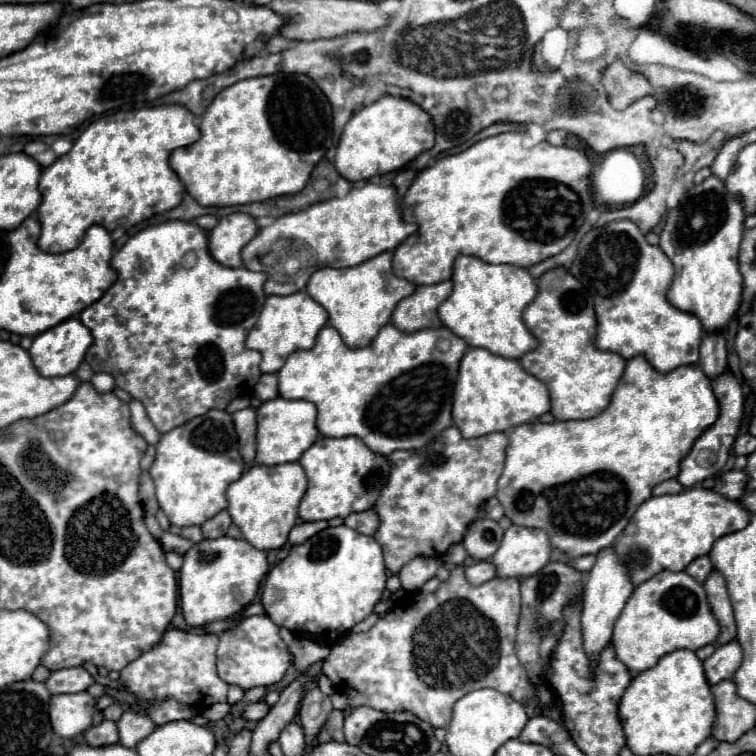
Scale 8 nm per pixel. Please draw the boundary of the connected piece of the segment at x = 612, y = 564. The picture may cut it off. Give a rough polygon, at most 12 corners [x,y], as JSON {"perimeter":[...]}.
{"perimeter":[[603,548],[583,584],[583,646],[597,662],[633,592]]}

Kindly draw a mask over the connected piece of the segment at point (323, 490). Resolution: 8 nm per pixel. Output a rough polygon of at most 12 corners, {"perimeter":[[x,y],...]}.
{"perimeter":[[325,438],[301,456],[303,522],[375,506],[387,456]]}

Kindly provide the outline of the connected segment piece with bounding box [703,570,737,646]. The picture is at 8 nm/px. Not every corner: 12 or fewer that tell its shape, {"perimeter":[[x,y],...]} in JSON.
{"perimeter":[[717,570],[703,582],[721,624],[715,646],[737,634],[725,578]]}

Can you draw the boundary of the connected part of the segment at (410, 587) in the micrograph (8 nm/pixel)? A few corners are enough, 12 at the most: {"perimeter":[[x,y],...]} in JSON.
{"perimeter":[[413,558],[399,570],[401,586],[419,592],[435,576],[439,558]]}

